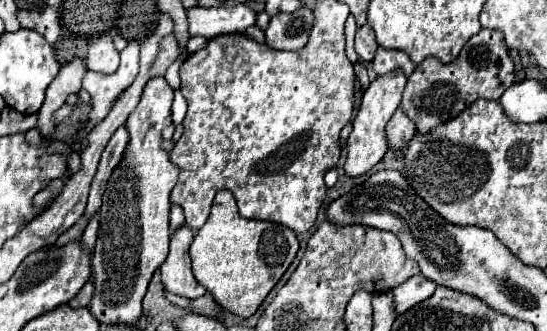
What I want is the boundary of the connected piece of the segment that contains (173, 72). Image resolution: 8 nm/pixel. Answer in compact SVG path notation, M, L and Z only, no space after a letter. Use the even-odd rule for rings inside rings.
M179 49L179 55L177 59L166 71L165 79L173 90L180 89L179 69L184 61L185 58L181 55L181 50Z

